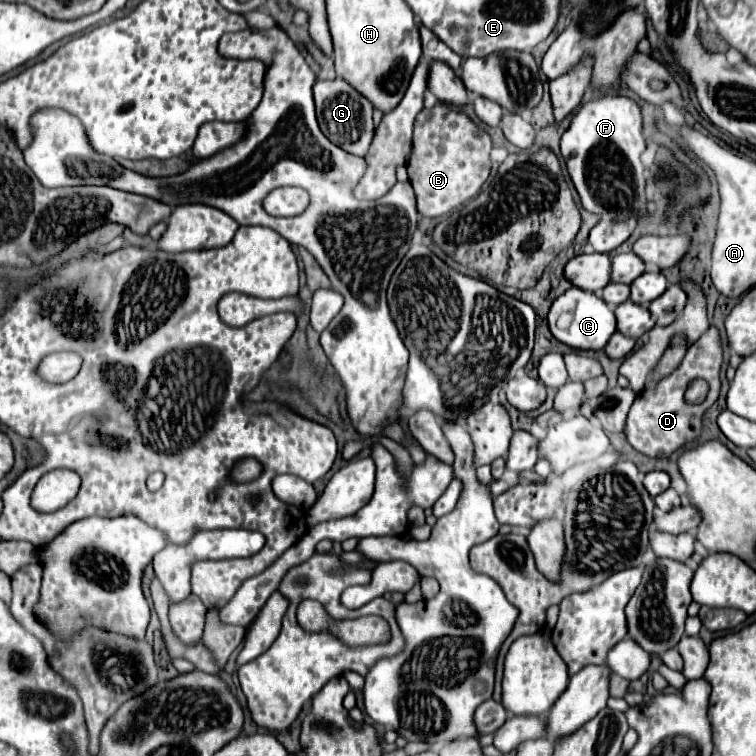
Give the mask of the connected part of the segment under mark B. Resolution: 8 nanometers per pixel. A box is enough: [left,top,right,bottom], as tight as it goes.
[406,102,492,216]

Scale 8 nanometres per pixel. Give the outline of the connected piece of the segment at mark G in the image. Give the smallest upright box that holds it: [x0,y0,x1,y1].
[314,78,374,156]

